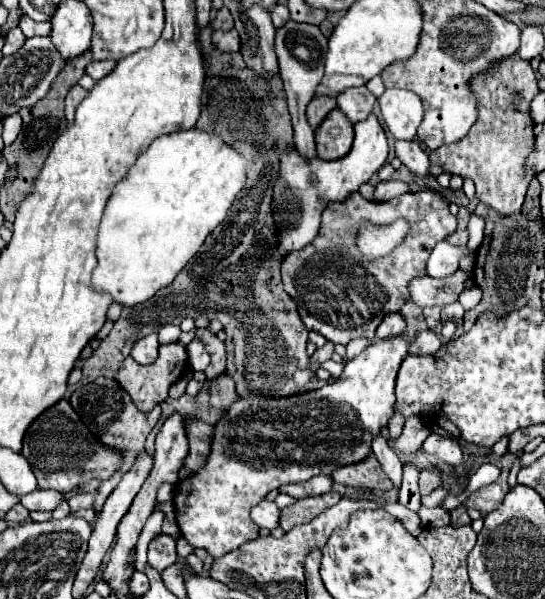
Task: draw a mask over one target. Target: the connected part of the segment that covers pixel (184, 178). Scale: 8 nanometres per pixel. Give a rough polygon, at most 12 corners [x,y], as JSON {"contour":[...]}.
{"contour":[[215,134],[155,138],[115,186],[91,286],[147,302],[245,186]]}

